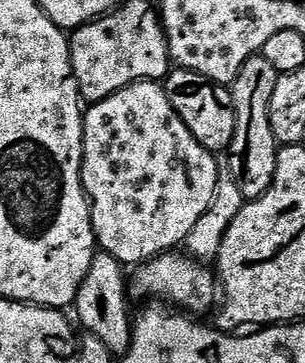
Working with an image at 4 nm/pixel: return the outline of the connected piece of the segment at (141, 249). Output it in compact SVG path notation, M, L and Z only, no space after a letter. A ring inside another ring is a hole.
M145 80L122 88L118 92L114 92L109 98L103 98L100 102L93 102L84 110L84 155L82 156L80 175L84 181L84 192L87 194L92 207L92 227L96 233L97 247L103 253L114 256L125 267L136 268L149 262L152 258L157 258L160 254L175 251L179 247L176 246L179 242L180 245L187 243L190 228L194 228L194 224L198 224L202 212L206 212L206 208L210 208L210 204L214 200L220 168L217 155L206 148L202 148L202 144L198 144L198 140L194 140L190 128L186 128L186 124L182 124L178 112L174 112L174 104L170 104L163 85L156 80Z

